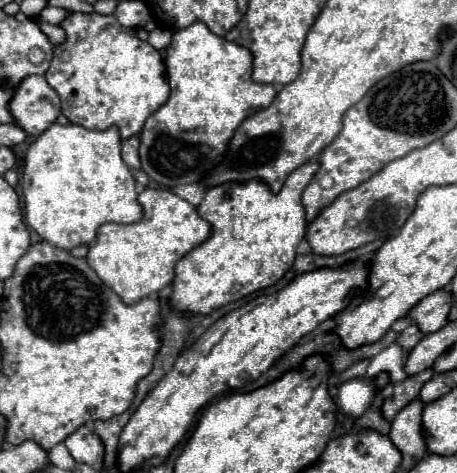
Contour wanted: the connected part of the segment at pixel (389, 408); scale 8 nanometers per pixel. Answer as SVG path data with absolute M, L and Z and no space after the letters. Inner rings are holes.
M424 369L422 373L416 373L416 375L410 375L406 377L404 381L400 383L394 383L394 395L390 399L384 401L382 405L382 413L388 421L392 421L396 417L396 413L406 407L410 401L414 401L422 389L422 385L434 377L434 371L432 369Z

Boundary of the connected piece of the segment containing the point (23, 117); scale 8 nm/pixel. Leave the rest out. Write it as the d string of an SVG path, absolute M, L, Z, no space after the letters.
M28 75L20 81L8 109L16 123L28 135L40 135L60 115L58 93L40 75Z

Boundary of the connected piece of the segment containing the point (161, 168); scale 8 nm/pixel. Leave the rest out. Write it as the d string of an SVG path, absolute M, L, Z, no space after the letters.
M198 21L198 23L192 23L190 27L180 29L180 31L174 33L172 43L166 47L166 73L168 73L168 83L170 83L170 97L168 97L168 101L166 101L156 113L152 113L152 115L148 117L148 121L144 123L144 129L142 129L142 133L140 133L140 163L142 163L142 171L144 171L150 179L154 179L156 183L166 185L166 187L176 187L176 185L184 185L184 183L198 183L198 181L206 175L206 171L210 171L210 169L218 163L218 159L226 153L234 129L236 129L246 117L250 117L252 113L256 113L258 109L268 107L268 105L272 103L276 91L274 91L272 85L262 85L262 83L252 81L252 55L250 55L248 49L244 49L244 47L240 47L240 45L234 45L234 43L226 41L224 37L214 35L214 33L212 33L204 23L200 23L200 21Z

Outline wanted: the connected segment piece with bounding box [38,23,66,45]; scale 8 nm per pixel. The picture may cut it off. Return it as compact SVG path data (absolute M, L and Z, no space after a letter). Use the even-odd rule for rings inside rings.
M38 23L40 25L40 29L48 35L48 39L56 45L56 43L62 43L64 41L64 31L58 27L58 25L48 25L48 23Z

